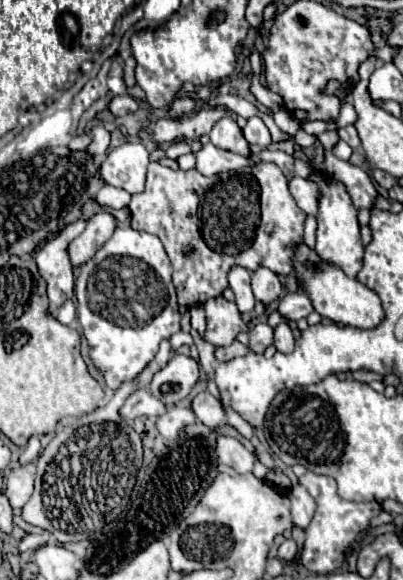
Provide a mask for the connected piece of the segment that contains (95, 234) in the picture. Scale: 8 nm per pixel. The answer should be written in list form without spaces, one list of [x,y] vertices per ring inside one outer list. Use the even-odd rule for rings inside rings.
[[[98,212],[88,222],[80,236],[68,244],[68,256],[72,266],[82,268],[96,252],[110,240],[116,230],[116,218],[110,212]]]

